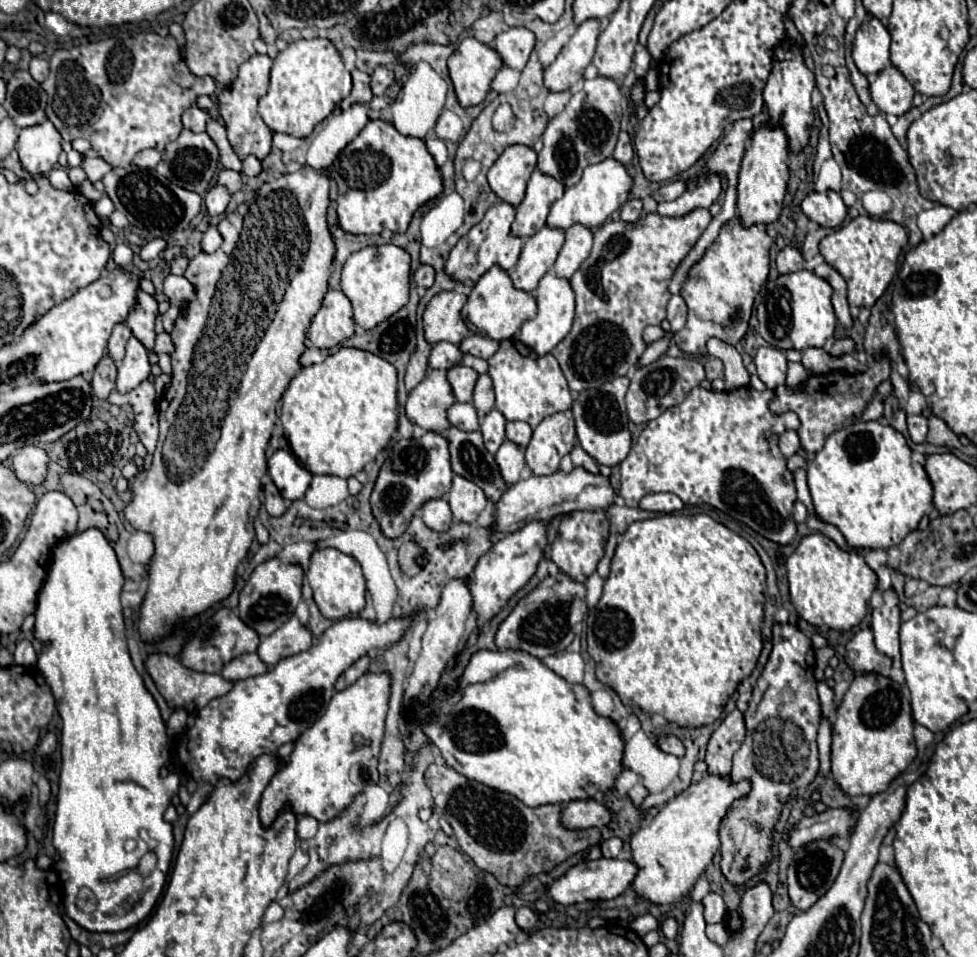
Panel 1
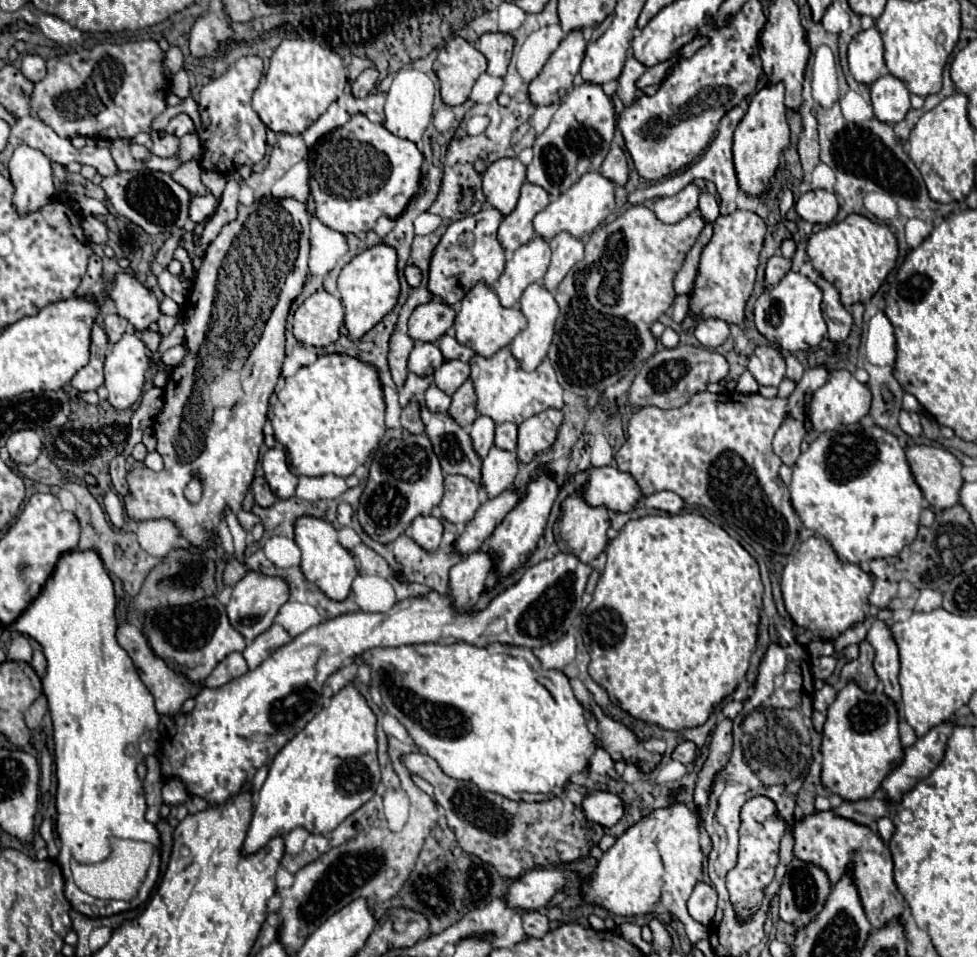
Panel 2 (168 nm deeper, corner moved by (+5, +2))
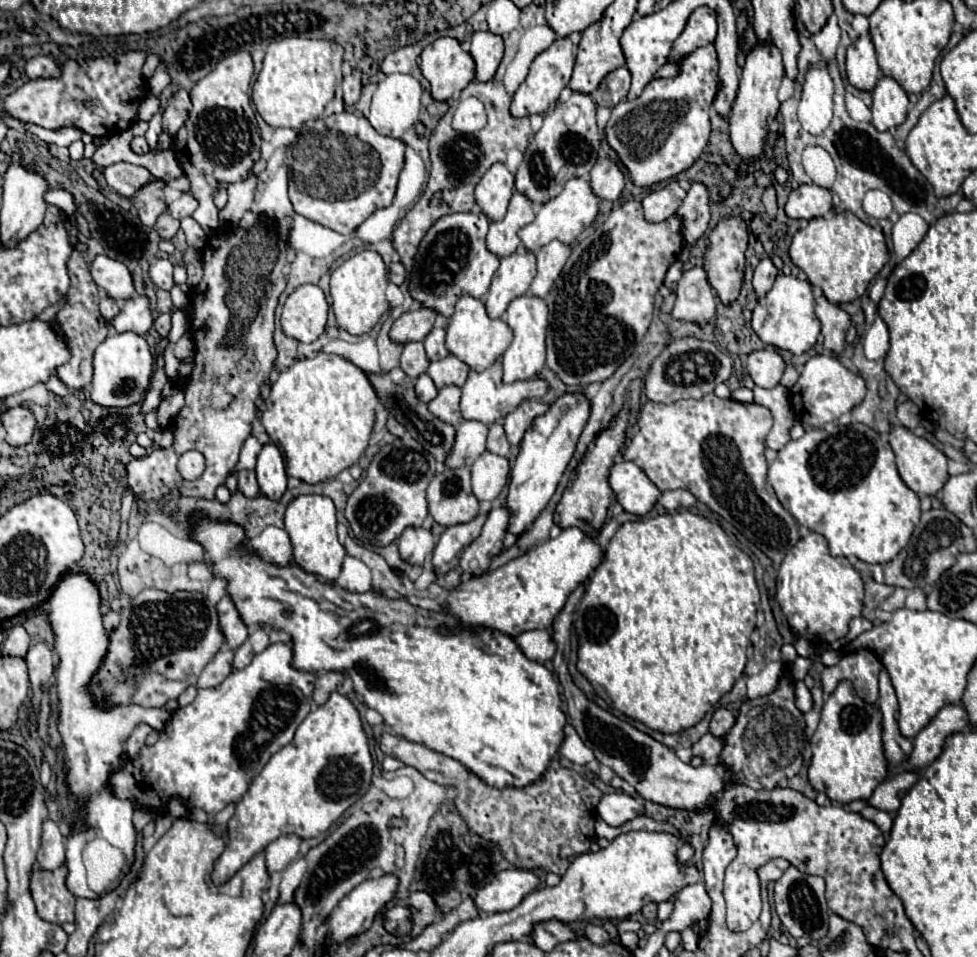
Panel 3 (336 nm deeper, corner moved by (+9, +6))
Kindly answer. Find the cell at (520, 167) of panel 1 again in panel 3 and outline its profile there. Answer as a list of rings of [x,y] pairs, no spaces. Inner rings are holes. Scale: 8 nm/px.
[[[494,163],[476,185],[476,203],[492,221],[506,215],[508,201],[514,193],[514,175],[504,163]]]

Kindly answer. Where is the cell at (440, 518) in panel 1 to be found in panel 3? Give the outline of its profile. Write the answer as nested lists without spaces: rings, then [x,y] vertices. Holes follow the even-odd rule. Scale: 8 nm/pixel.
[[[406,527],[398,539],[402,559],[410,561],[410,565],[422,565],[426,557],[434,551],[434,547],[436,547],[434,535],[430,529],[424,527]]]

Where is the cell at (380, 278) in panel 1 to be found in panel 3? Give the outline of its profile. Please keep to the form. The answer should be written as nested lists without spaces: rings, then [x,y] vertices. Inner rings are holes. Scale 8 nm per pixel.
[[[360,251],[350,259],[346,259],[336,271],[332,271],[332,279],[330,279],[332,309],[334,309],[338,327],[348,331],[350,335],[368,333],[390,307],[386,299],[386,287],[388,287],[388,271],[380,253]]]

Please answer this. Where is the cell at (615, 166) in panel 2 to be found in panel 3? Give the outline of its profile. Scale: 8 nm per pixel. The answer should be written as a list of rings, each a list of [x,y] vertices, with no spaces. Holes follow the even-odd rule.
[[[602,157],[590,171],[590,185],[600,199],[616,201],[624,189],[624,173],[610,157]]]

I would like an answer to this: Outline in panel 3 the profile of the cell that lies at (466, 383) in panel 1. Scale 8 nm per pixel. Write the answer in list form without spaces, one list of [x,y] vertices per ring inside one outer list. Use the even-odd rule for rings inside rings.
[[[448,355],[448,357],[440,359],[440,361],[434,361],[428,367],[426,373],[432,377],[432,381],[436,383],[436,387],[442,389],[446,385],[458,385],[458,387],[462,387],[464,381],[466,381],[466,377],[468,377],[468,371],[470,371],[470,367],[464,361],[460,361],[454,355]]]

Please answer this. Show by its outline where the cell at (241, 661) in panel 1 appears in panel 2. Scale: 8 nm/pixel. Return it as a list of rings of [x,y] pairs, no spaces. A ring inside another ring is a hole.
[[[230,653],[230,655],[226,655],[226,657],[216,665],[216,669],[206,677],[204,685],[206,685],[206,687],[222,687],[222,685],[226,685],[226,683],[232,681],[232,679],[242,677],[246,671],[248,671],[248,665],[246,665],[242,653]]]

